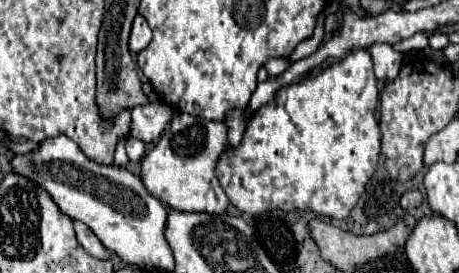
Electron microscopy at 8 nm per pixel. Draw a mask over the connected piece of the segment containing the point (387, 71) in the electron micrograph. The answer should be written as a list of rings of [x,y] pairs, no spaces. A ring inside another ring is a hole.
[[[375,43],[369,47],[369,53],[373,57],[375,75],[379,81],[393,81],[403,66],[403,54],[395,51],[387,43]]]

